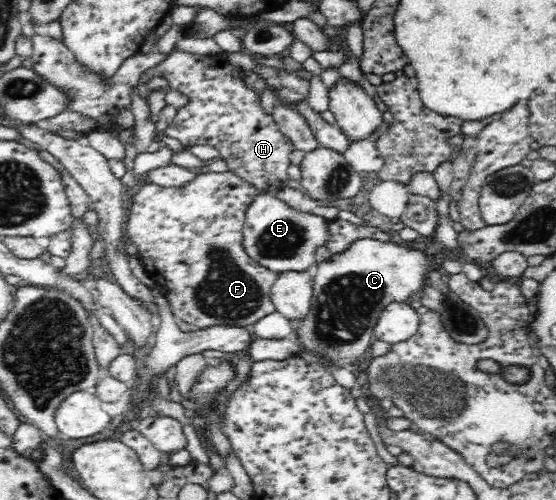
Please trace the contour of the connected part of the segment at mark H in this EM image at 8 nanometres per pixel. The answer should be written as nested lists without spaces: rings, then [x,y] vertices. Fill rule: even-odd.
[[[173,49],[160,65],[148,69],[140,77],[140,82],[147,80],[146,76],[150,73],[151,78],[161,74],[168,79],[170,88],[180,91],[187,97],[187,102],[182,107],[176,108],[173,120],[163,130],[168,137],[178,139],[186,149],[193,145],[212,145],[220,151],[219,158],[227,162],[228,169],[252,182],[260,195],[268,193],[276,195],[289,181],[287,169],[291,164],[290,153],[295,149],[294,142],[279,130],[280,126],[274,120],[273,114],[264,110],[260,94],[246,82],[244,72],[244,69],[230,62],[225,53],[196,55]]]

